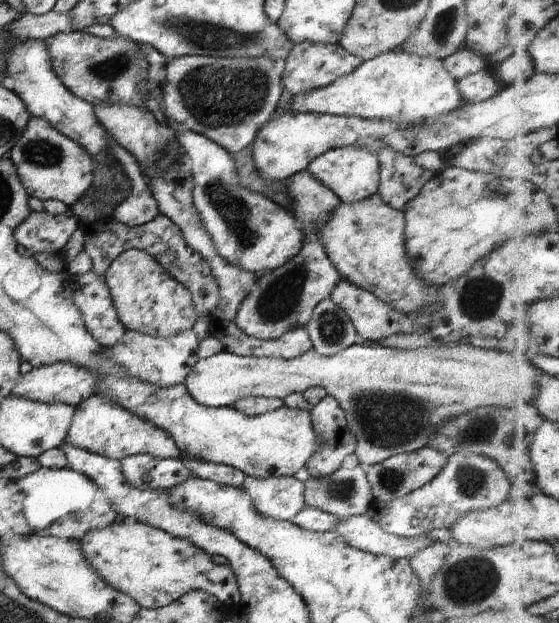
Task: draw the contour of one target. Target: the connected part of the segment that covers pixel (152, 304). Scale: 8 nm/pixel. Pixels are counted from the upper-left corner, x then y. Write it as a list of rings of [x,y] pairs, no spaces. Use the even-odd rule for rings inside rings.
[[[130,249],[114,259],[105,272],[114,308],[127,331],[141,332],[153,337],[168,338],[196,324],[196,310],[190,291],[162,268],[146,251]]]

